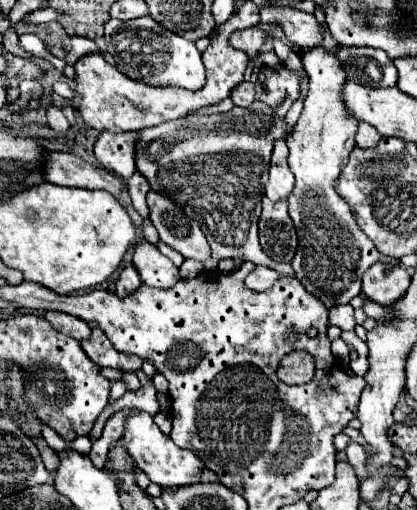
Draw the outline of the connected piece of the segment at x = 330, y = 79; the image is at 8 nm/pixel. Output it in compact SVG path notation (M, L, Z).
M313 47L311 51L307 51L303 55L303 67L311 79L309 93L305 97L303 113L297 125L293 127L293 133L287 137L289 169L295 175L295 189L291 193L291 199L287 199L287 203L289 203L289 215L295 223L297 237L299 237L299 247L291 265L301 285L311 295L315 295L327 309L333 309L337 305L347 305L353 297L357 297L361 293L361 275L375 261L385 261L385 257L379 255L371 239L367 239L367 235L359 231L359 225L355 223L349 205L335 191L335 181L343 171L343 167L347 165L347 159L355 147L355 131L357 131L355 119L347 117L345 115L347 111L343 111L343 103L339 103L339 87L343 85L345 71L341 69L341 63L335 59L335 51L327 51L323 47Z

